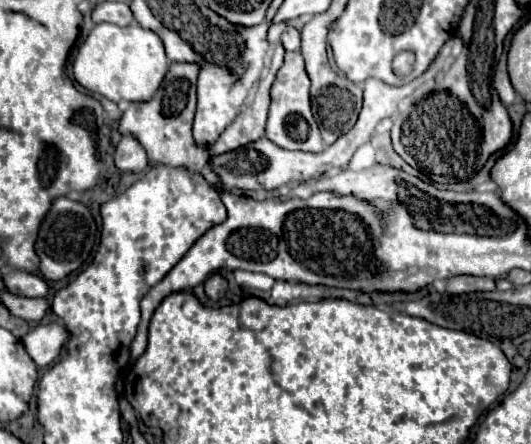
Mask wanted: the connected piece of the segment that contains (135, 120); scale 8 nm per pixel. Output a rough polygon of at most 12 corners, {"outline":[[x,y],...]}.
{"outline":[[171,64],[119,132],[147,158],[211,158],[191,136],[199,66]]}

